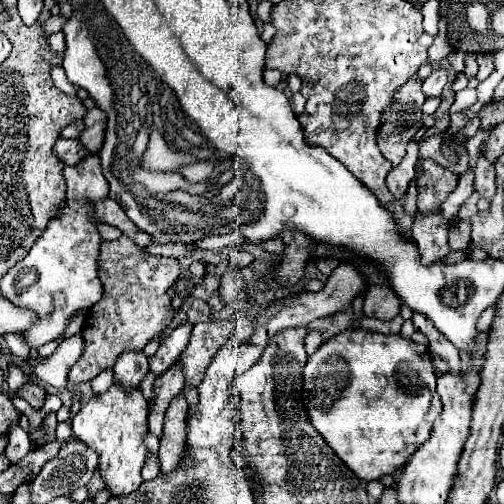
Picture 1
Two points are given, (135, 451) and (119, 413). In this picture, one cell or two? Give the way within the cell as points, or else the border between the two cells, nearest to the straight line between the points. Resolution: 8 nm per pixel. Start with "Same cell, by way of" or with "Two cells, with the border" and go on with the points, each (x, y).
Same cell, by way of (125, 436)

